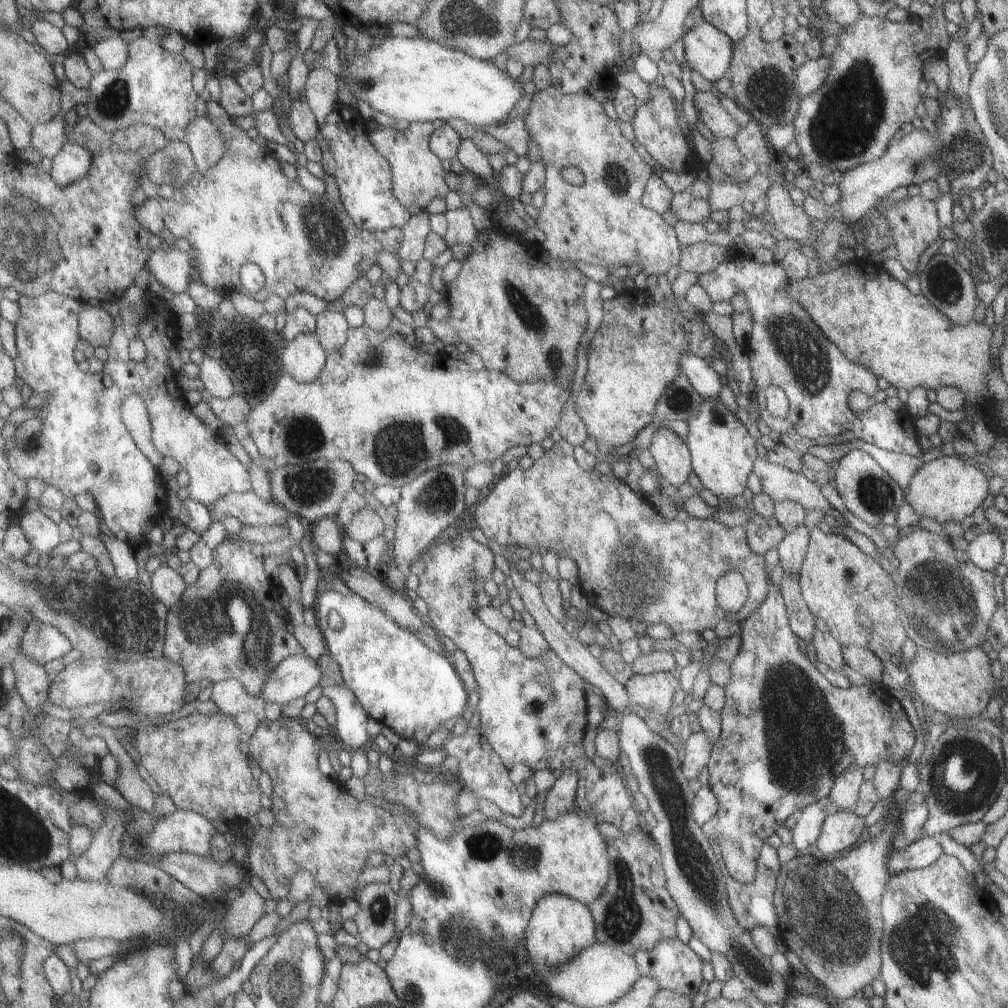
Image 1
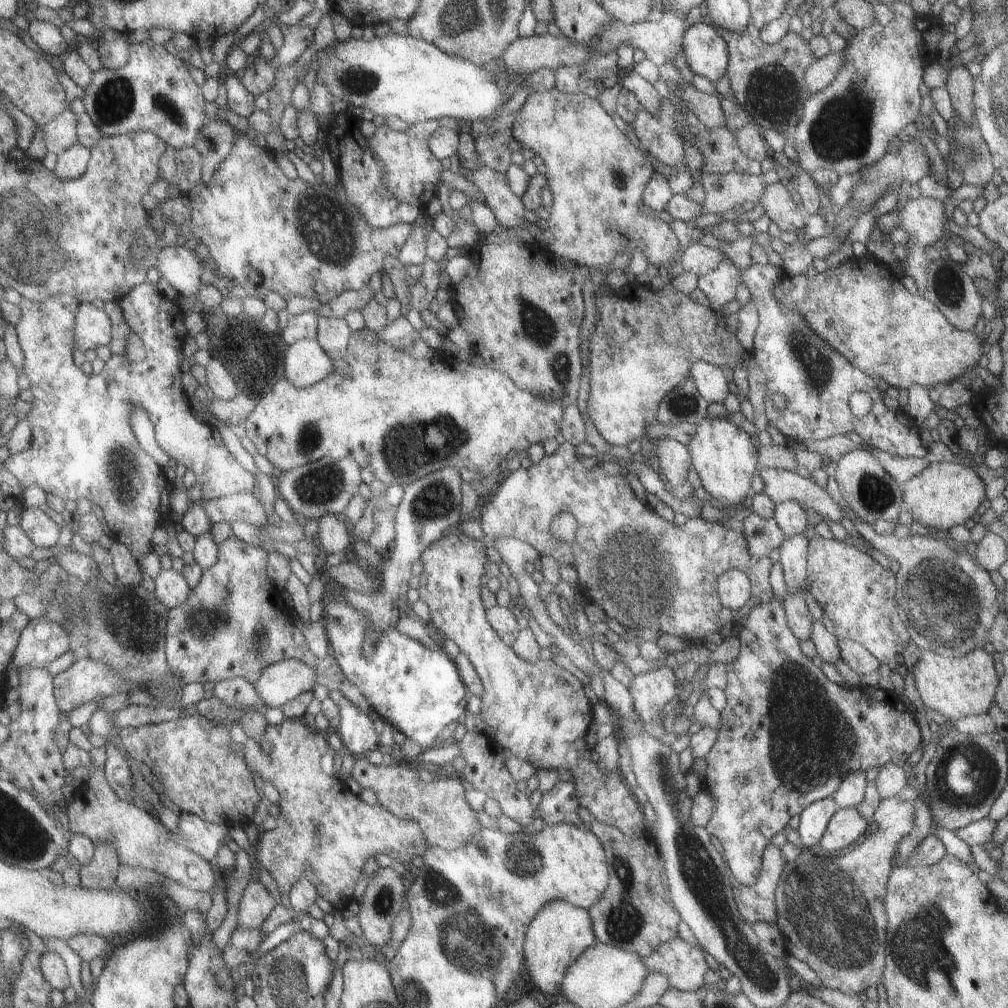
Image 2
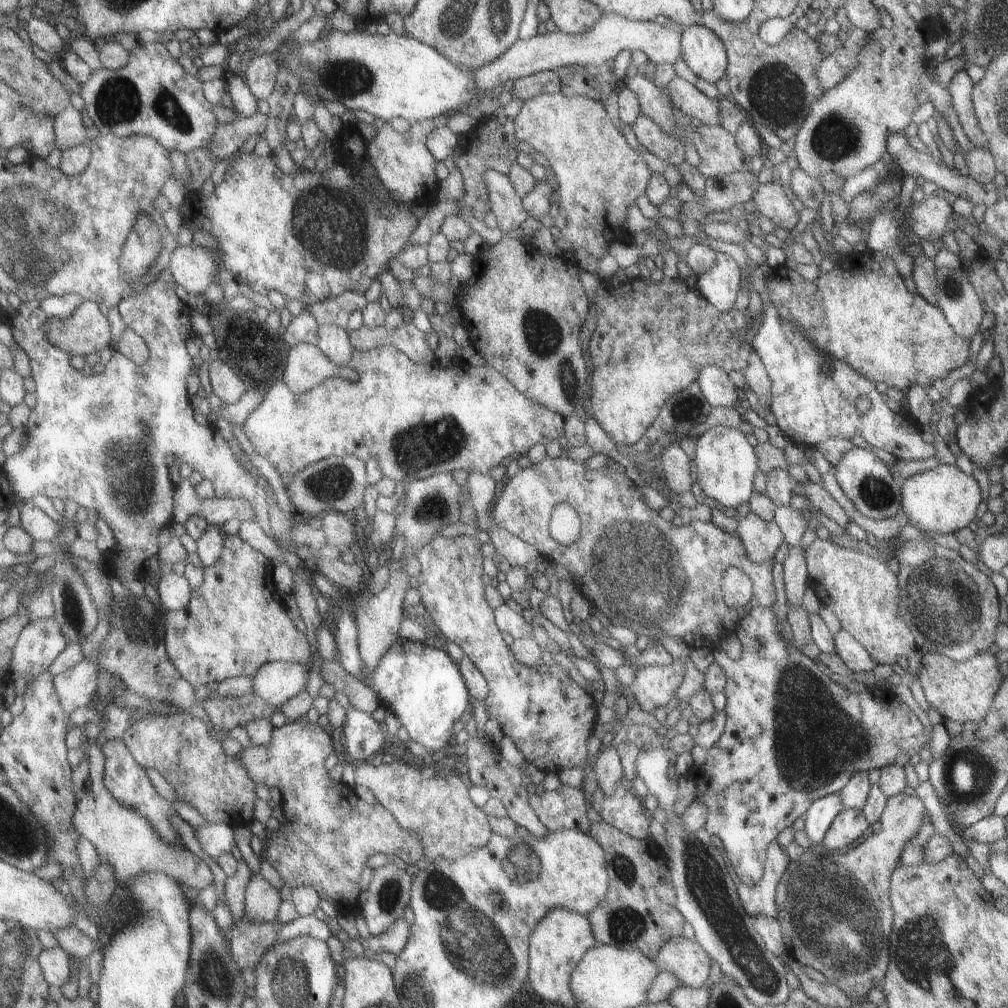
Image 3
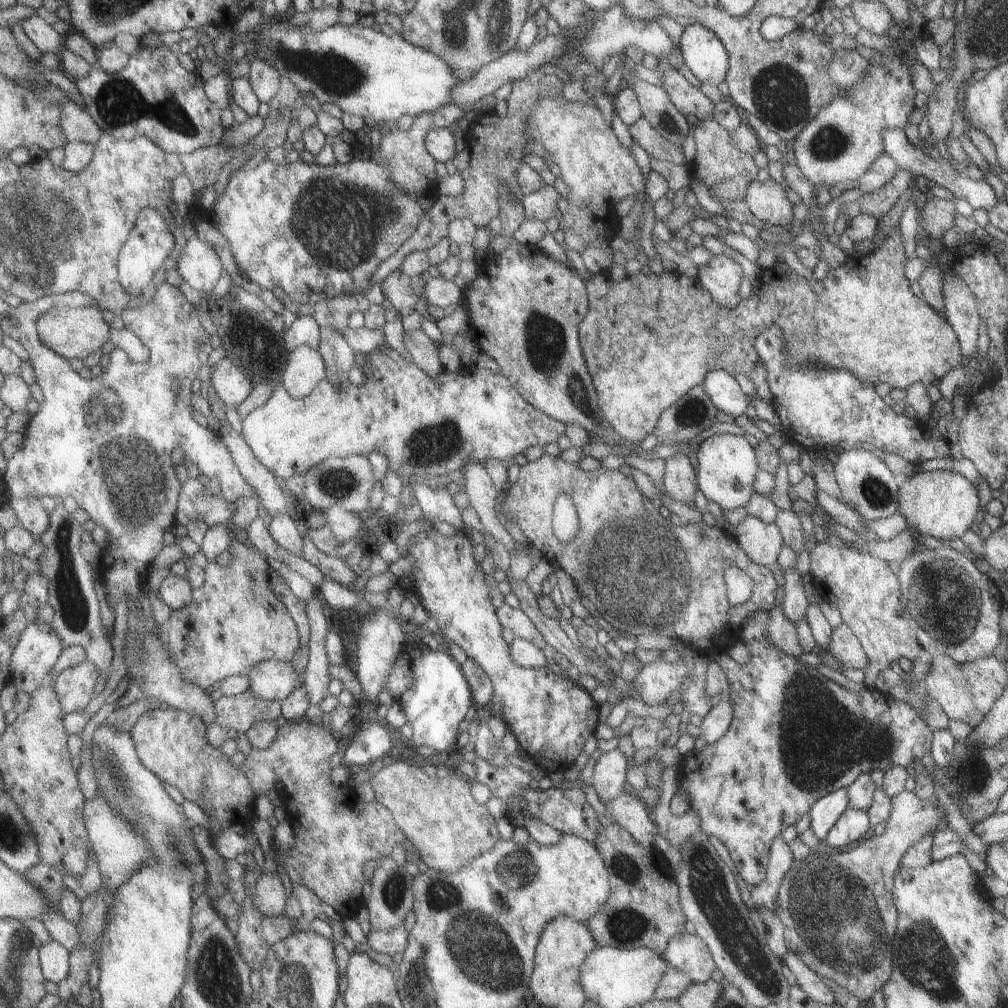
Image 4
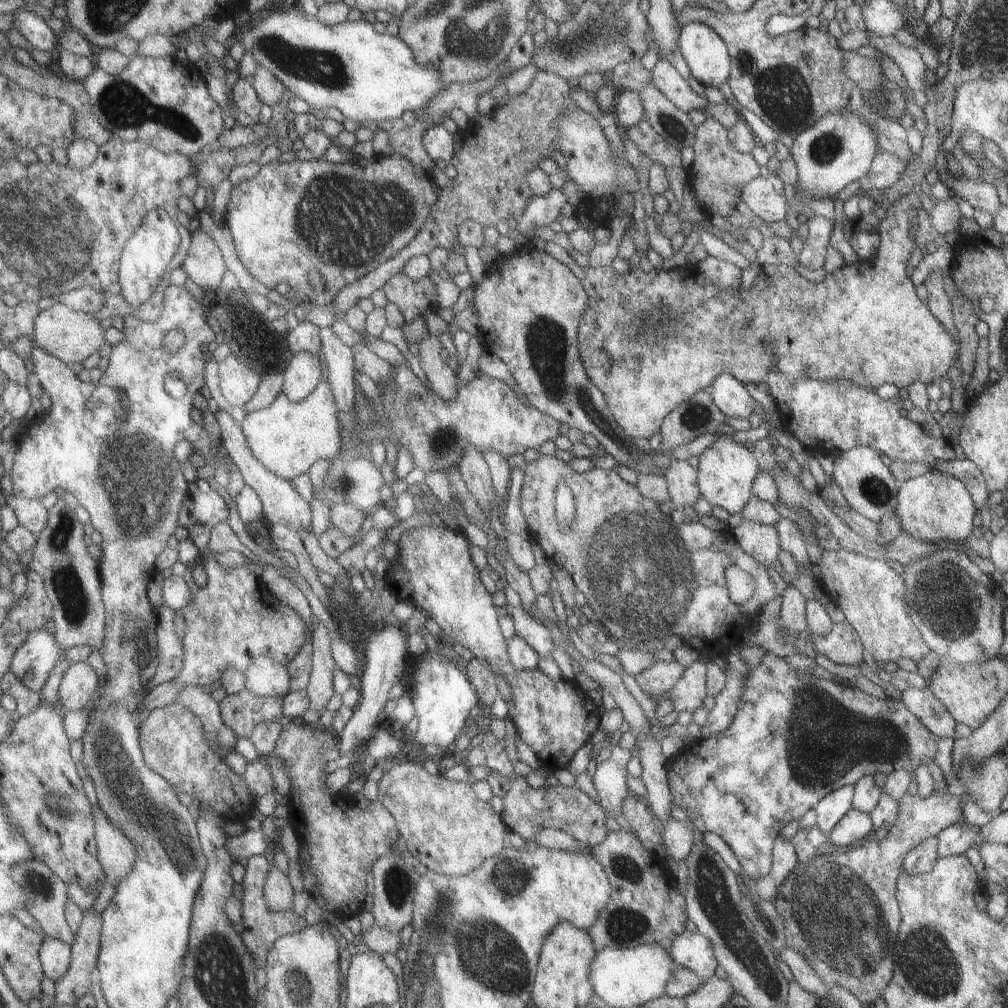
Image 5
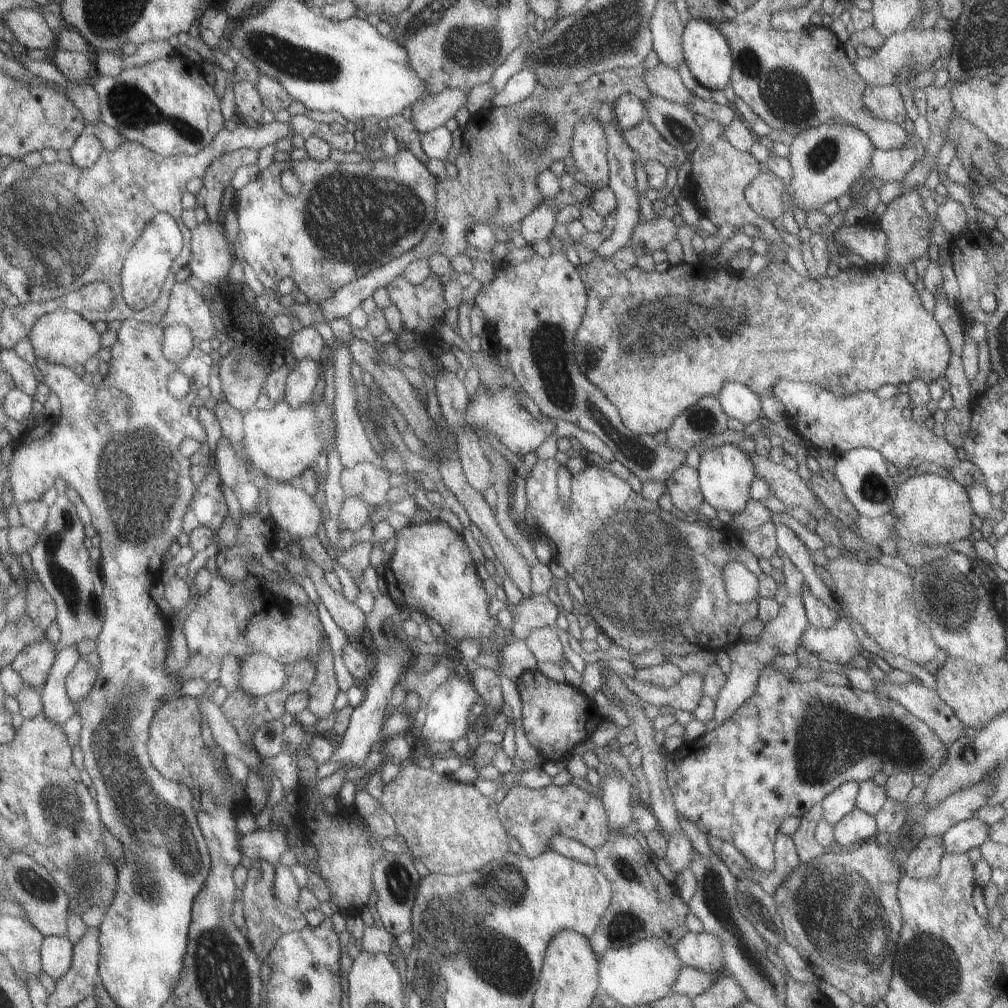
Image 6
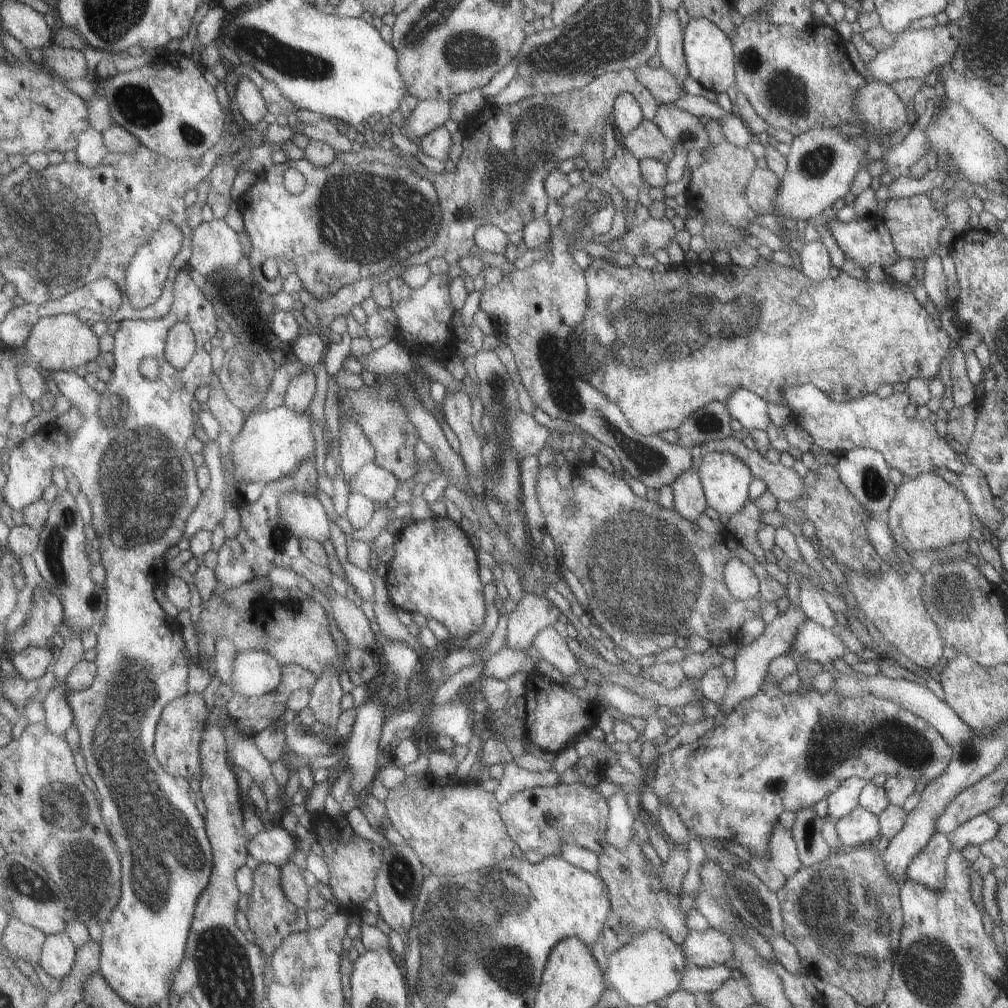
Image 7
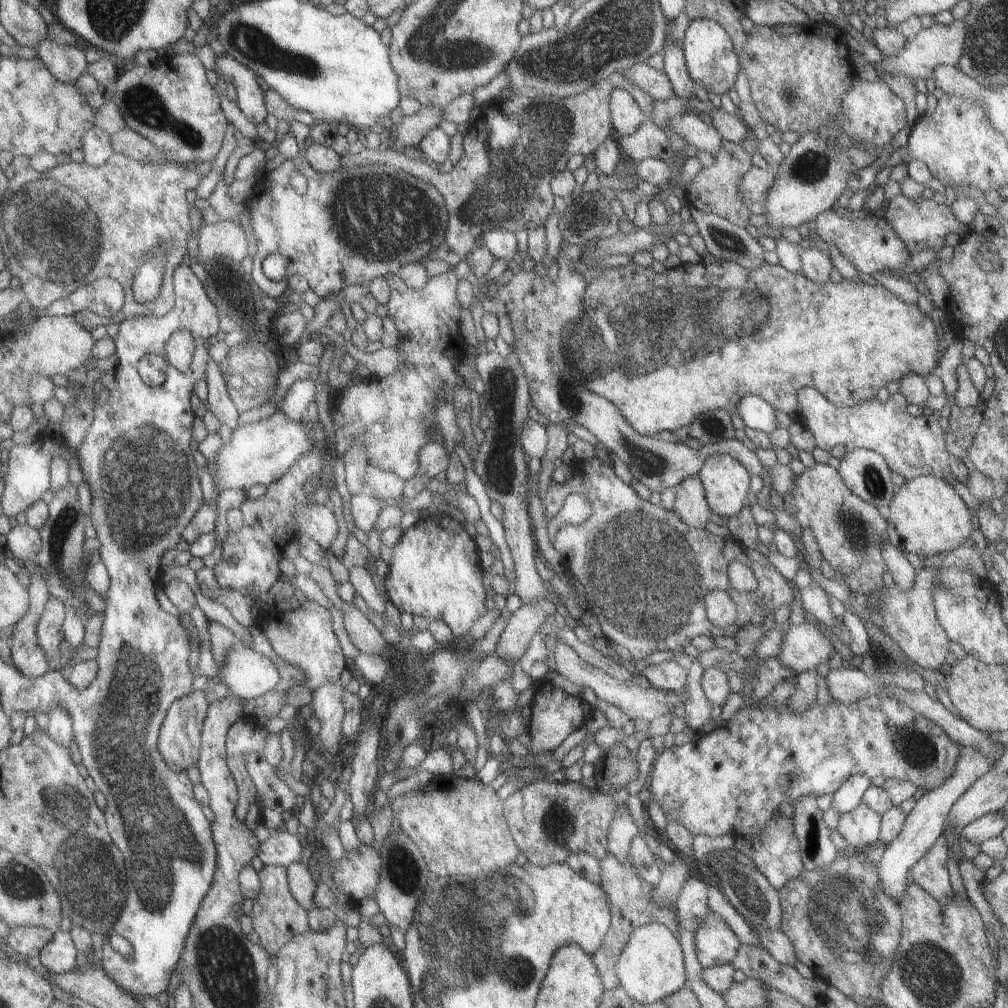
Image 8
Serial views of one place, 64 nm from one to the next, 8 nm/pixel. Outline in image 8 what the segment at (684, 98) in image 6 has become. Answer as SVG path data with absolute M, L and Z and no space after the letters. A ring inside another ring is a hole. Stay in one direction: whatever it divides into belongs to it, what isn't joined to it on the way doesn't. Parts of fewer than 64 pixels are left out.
M646 62L635 64L620 72L623 72L633 85L644 90L654 101L663 101L674 95L666 73L653 69Z

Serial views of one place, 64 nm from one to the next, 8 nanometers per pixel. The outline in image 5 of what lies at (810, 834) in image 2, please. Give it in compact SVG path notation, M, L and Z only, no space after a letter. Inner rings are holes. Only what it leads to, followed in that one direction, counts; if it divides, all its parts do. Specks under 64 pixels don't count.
M844 785L827 794L812 809L817 812L815 826L821 828L826 835L836 826L836 823L853 808L852 799L855 790L854 785Z

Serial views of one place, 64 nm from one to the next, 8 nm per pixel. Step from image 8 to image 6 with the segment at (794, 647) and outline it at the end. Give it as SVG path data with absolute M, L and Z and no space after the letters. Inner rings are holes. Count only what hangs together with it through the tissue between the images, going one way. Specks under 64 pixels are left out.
M846 617L838 618L826 630L809 624L800 636L800 643L820 660L834 664L849 663L854 656L860 654L859 649L862 648Z

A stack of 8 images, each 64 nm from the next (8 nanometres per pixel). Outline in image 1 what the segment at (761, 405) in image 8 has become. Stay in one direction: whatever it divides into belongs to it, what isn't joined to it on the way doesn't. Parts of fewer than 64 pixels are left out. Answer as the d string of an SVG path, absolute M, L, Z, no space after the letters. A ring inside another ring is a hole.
M688 352L680 354L680 372L688 378L700 397L720 397L725 379L704 359Z

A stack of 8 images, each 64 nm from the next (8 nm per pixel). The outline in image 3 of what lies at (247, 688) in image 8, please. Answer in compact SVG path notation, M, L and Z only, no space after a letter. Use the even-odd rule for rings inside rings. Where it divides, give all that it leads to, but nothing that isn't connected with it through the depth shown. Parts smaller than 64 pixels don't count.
M270 661L256 673L255 693L282 706L308 686L309 668L292 661Z

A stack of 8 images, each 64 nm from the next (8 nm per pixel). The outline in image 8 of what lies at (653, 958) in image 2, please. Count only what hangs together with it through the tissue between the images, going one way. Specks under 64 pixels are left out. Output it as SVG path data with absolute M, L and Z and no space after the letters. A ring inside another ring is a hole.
M706 914L695 932L697 959L705 967L728 965L739 951L741 942L723 918Z

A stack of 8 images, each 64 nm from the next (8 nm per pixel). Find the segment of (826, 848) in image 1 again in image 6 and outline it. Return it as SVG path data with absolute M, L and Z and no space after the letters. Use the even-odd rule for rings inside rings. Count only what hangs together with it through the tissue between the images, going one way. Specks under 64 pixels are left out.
M854 807L834 826L834 848L871 840L878 834L876 819L867 812Z

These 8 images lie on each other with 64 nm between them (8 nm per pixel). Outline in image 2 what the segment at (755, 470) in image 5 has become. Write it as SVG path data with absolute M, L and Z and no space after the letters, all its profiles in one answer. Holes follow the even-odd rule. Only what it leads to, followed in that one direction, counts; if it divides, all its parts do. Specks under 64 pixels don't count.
M726 410L720 419L710 420L708 416L698 422L696 433L689 444L691 465L698 474L701 486L725 507L739 508L746 496L751 494L750 482L757 473L757 444L752 430L747 426L736 426Z

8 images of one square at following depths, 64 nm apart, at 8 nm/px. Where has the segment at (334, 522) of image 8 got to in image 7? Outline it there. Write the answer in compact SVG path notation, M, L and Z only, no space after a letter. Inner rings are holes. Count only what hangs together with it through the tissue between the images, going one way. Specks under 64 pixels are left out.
M286 493L281 502L283 519L289 534L310 537L320 542L332 538L332 524L326 504L310 493Z

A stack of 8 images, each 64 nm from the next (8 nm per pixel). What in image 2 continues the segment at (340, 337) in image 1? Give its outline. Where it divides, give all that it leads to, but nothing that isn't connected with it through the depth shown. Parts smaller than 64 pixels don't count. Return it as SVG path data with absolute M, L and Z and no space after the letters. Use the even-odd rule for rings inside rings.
M320 317L318 341L334 360L346 358L351 342L352 330L344 318Z

